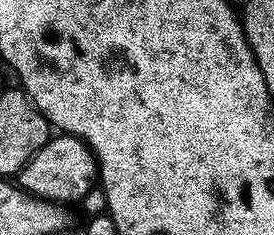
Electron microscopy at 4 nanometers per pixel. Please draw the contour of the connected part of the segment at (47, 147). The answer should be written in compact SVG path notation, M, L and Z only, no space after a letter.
M54 134L22 168L16 176L17 187L41 200L52 200L55 204L73 205L81 202L84 194L95 187L98 180L98 160L86 141L69 134Z

